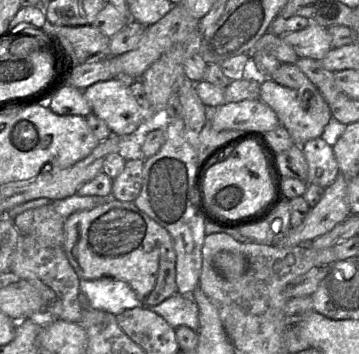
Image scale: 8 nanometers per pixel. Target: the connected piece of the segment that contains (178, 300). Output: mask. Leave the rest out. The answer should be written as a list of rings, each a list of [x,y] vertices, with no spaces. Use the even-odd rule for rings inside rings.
[[[175,293],[156,306],[146,306],[174,329],[179,326],[187,326],[192,330],[199,328],[198,307],[190,295]]]

